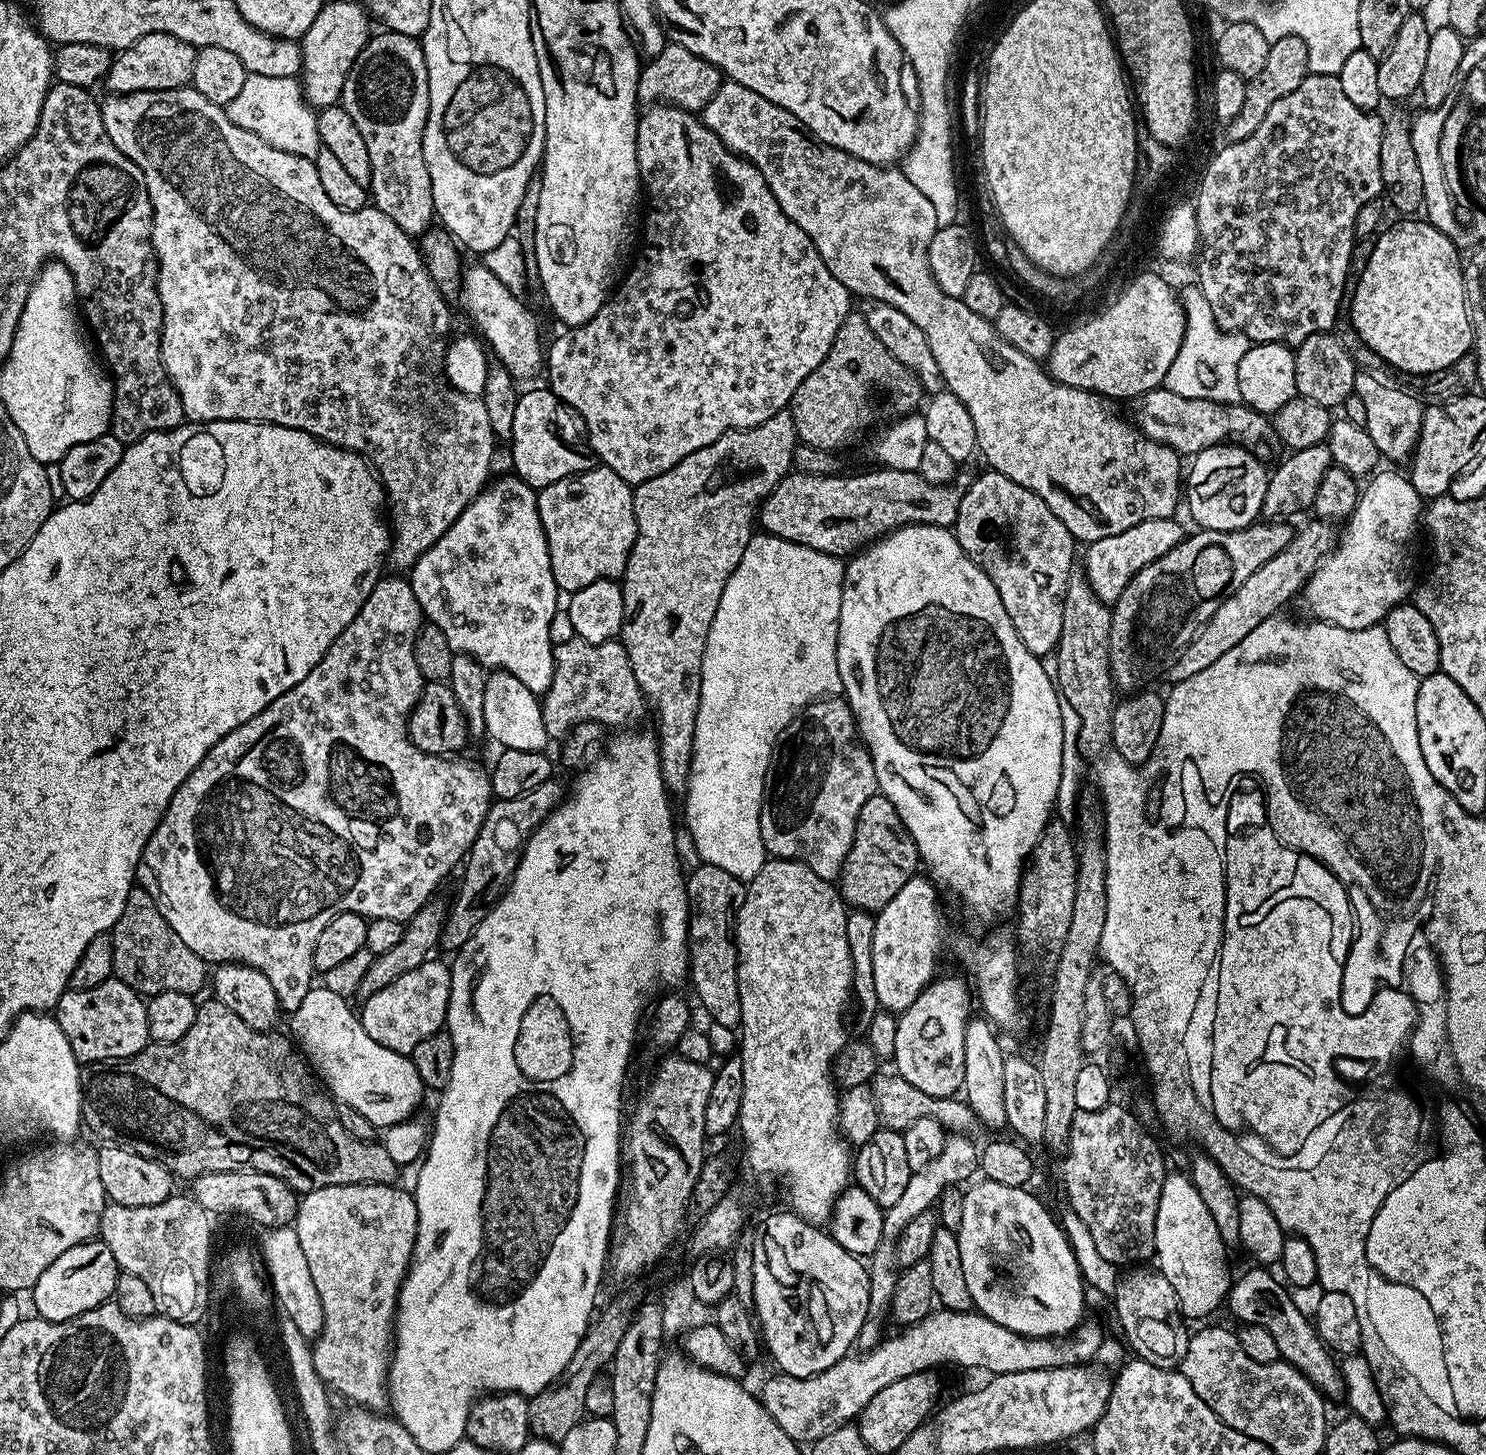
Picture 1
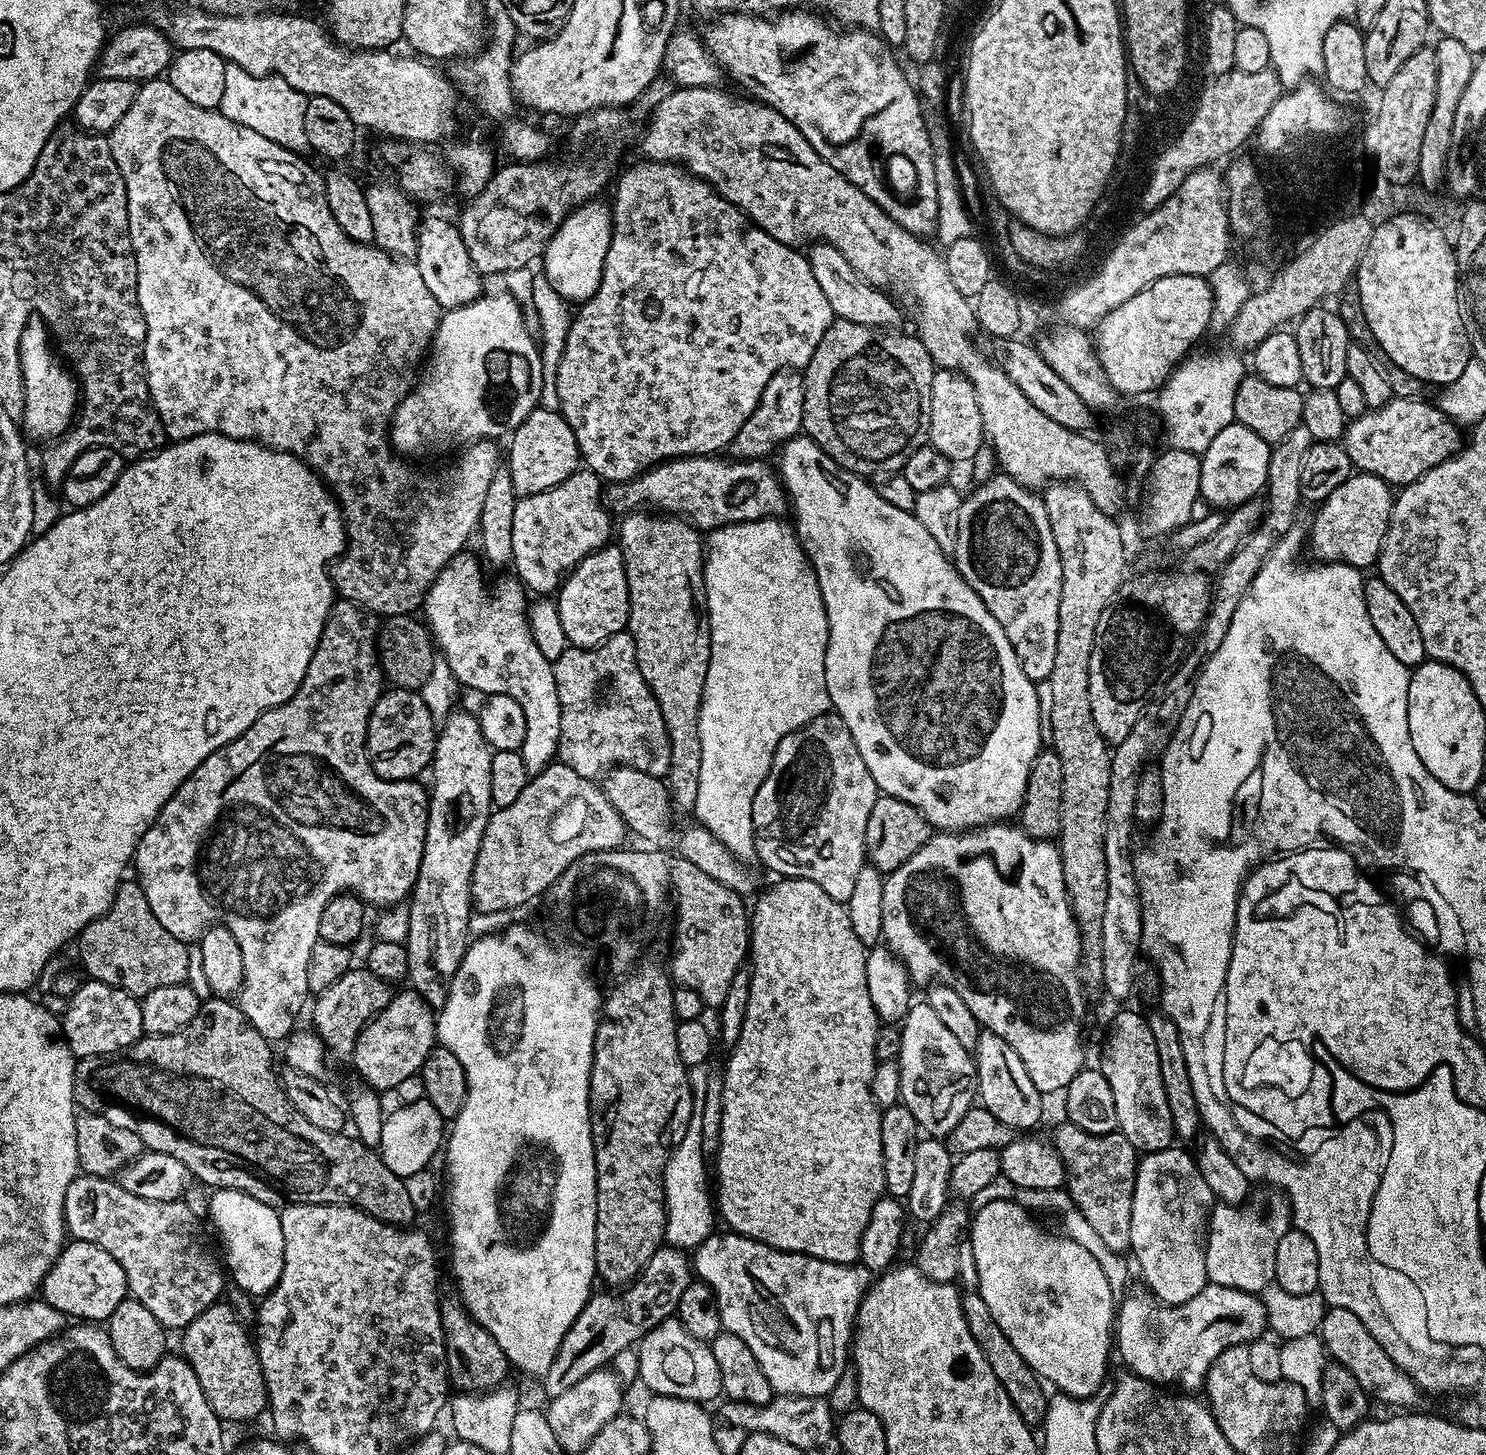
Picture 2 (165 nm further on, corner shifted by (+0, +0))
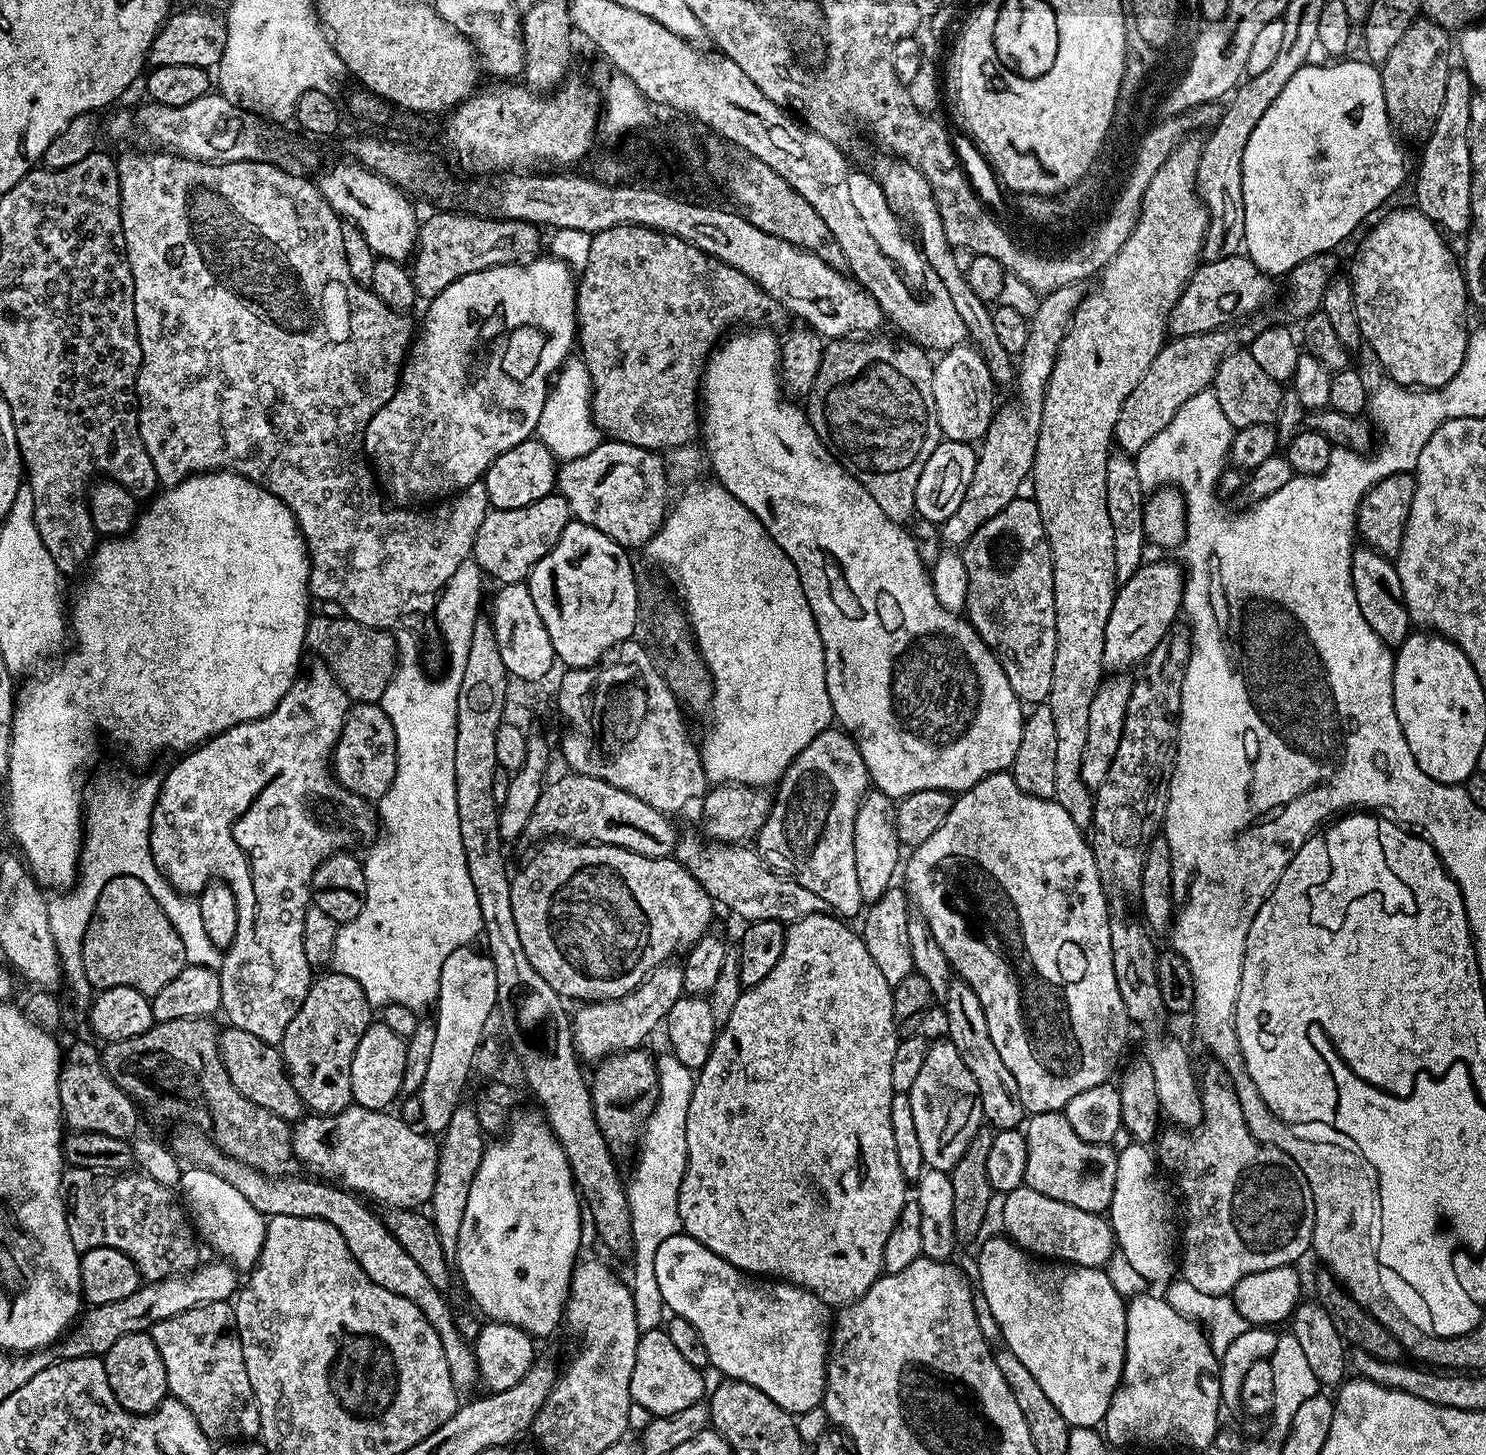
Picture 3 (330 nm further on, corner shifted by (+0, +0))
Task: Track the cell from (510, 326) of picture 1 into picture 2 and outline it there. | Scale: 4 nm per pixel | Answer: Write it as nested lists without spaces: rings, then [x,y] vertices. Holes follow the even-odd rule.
[[[428,216],[419,221],[416,229],[416,255],[414,263],[422,282],[434,294],[441,309],[457,308],[476,300],[482,294],[480,280],[482,274],[472,264],[466,244],[462,242],[460,229],[455,223],[443,220],[440,216]]]

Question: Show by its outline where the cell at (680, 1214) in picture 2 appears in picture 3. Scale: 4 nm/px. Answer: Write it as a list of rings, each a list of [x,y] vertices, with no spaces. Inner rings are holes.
[[[665,1054],[656,1060],[656,1106],[644,1121],[638,1141],[640,1157],[632,1177],[627,1177],[628,1209],[632,1219],[632,1280],[630,1287],[634,1298],[634,1314],[641,1334],[660,1328],[666,1320],[662,1290],[658,1290],[658,1278],[654,1274],[654,1257],[658,1246],[666,1238],[681,1231],[678,1214],[678,1190],[686,1174],[686,1114],[690,1110],[690,1094],[694,1094],[696,1077],[693,1069],[682,1066],[678,1058]]]

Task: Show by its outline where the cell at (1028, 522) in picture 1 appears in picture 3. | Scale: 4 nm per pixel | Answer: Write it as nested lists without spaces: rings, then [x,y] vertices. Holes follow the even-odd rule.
[[[1017,498],[1007,504],[994,518],[990,518],[963,545],[969,592],[966,618],[976,627],[976,632],[995,652],[1014,694],[1025,705],[1040,706],[1047,701],[1054,678],[1056,653],[1056,611],[1054,610],[1054,578],[1052,555],[1048,539],[1044,536],[1042,514],[1035,499]]]

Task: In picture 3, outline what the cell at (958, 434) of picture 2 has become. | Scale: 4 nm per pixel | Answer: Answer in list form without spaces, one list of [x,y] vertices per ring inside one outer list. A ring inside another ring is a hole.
[[[967,343],[958,344],[943,353],[939,361],[935,361],[932,370],[932,389],[934,390],[934,406],[936,407],[936,420],[940,423],[941,433],[949,440],[962,440],[965,442],[980,442],[988,433],[992,425],[994,407],[992,408],[992,375],[988,369],[988,363],[975,347]]]

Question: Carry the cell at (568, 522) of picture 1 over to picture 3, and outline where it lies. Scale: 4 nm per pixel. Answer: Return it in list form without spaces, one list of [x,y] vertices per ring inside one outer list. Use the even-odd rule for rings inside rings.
[[[556,498],[539,500],[525,508],[492,508],[478,526],[471,559],[478,562],[485,577],[493,576],[501,585],[527,581],[532,567],[556,544],[569,519],[567,504]]]

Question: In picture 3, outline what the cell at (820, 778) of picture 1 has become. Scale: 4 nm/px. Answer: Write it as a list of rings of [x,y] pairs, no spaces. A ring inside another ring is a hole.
[[[829,726],[814,738],[814,742],[810,742],[810,746],[806,746],[806,750],[802,750],[802,754],[794,758],[794,762],[790,762],[784,777],[778,781],[769,816],[754,840],[760,857],[773,870],[818,894],[818,898],[822,898],[833,913],[844,918],[859,917],[865,903],[858,890],[858,873],[854,867],[854,818],[869,788],[866,762],[855,740],[839,727]]]

